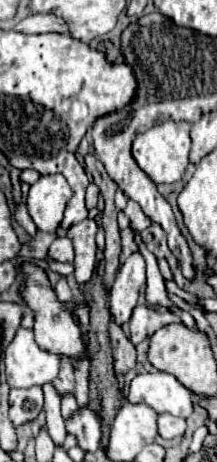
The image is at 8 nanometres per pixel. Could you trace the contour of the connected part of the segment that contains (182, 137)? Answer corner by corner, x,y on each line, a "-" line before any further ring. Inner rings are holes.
165,121
161,125
151,127
149,131
141,133
133,141
133,159
137,165
151,177
153,183
175,183
183,177
189,165
189,151
191,151
191,125
185,121

